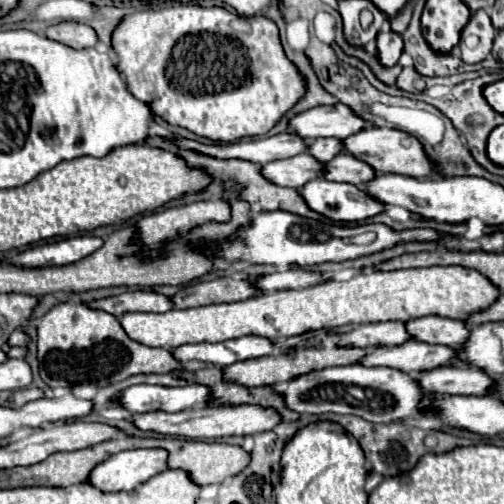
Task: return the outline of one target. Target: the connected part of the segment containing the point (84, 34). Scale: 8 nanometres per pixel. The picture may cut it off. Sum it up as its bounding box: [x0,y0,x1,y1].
[46,22,98,48]

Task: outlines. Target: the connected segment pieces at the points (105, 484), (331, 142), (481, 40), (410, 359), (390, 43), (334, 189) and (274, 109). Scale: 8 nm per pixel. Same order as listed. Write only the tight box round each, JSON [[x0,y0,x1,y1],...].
[[90,450,166,492],[306,138,342,162],[460,10,496,64],[360,340,458,374],[378,32,402,68],[300,178,382,222],[112,4,304,142]]

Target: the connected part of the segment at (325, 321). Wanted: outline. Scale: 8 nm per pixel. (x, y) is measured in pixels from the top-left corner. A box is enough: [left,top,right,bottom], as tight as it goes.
[120,266,500,348]

